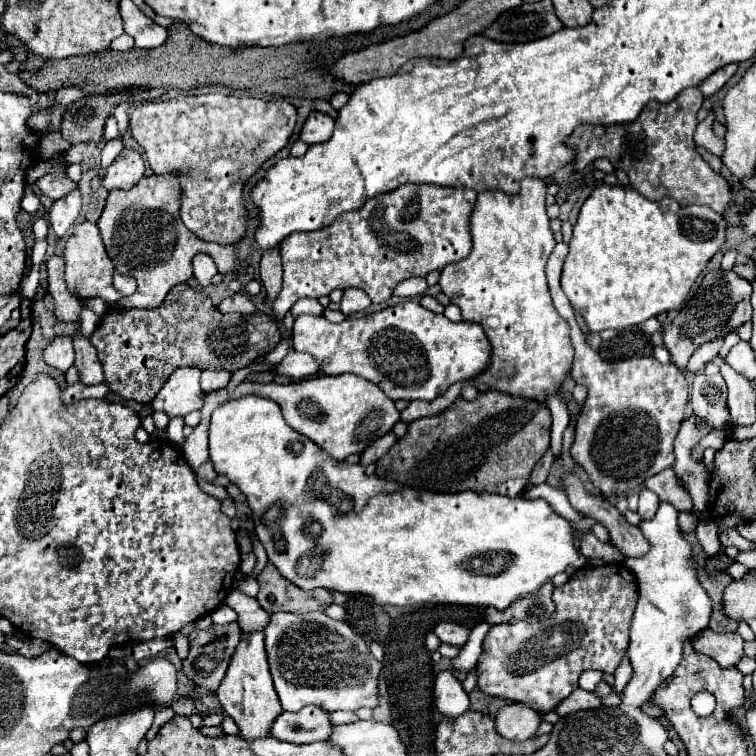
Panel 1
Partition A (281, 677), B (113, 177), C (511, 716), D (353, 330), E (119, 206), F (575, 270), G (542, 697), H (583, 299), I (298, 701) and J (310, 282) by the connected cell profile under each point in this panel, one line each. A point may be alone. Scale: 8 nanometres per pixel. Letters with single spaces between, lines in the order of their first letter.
A I
B
C
D
E
F H
G
J

